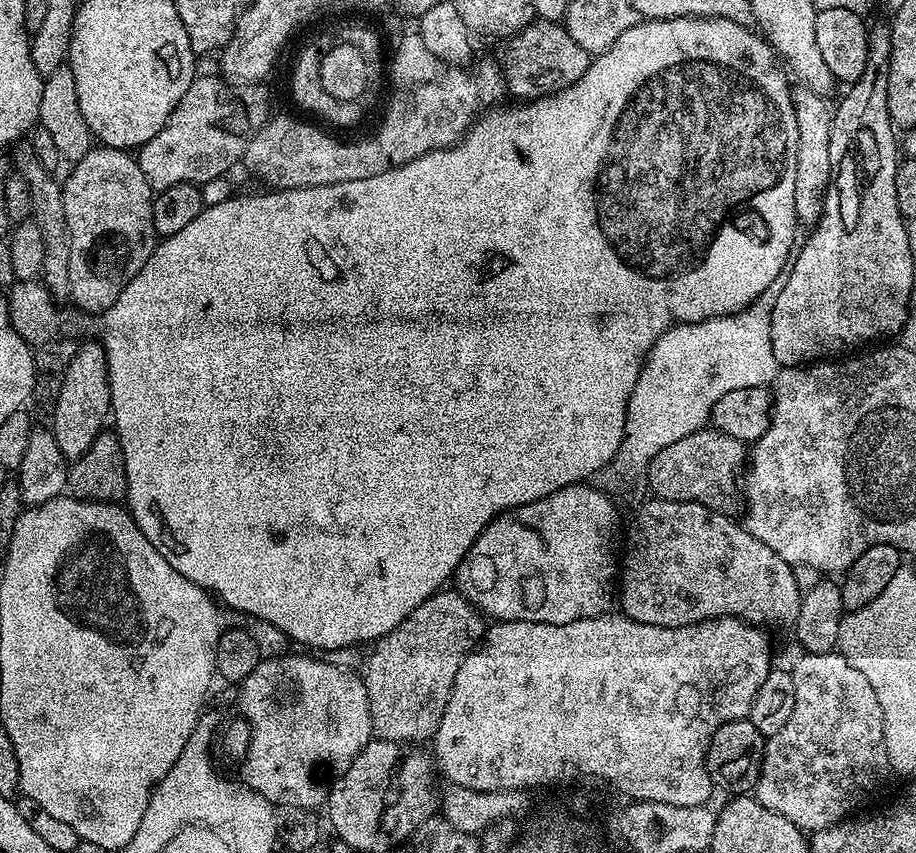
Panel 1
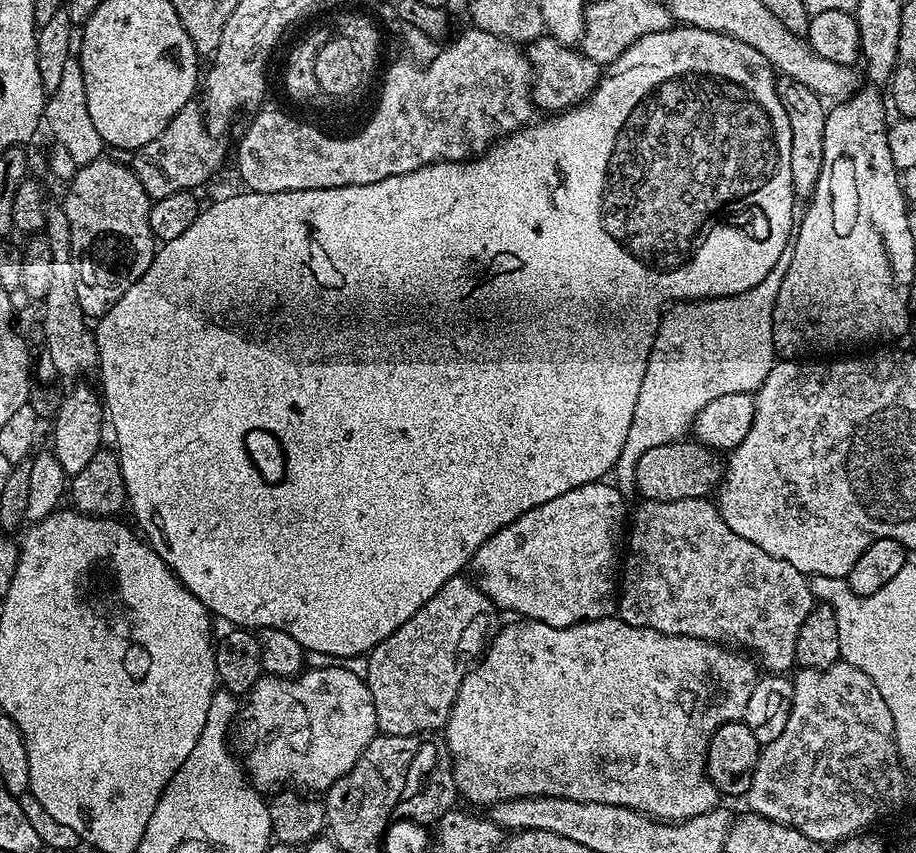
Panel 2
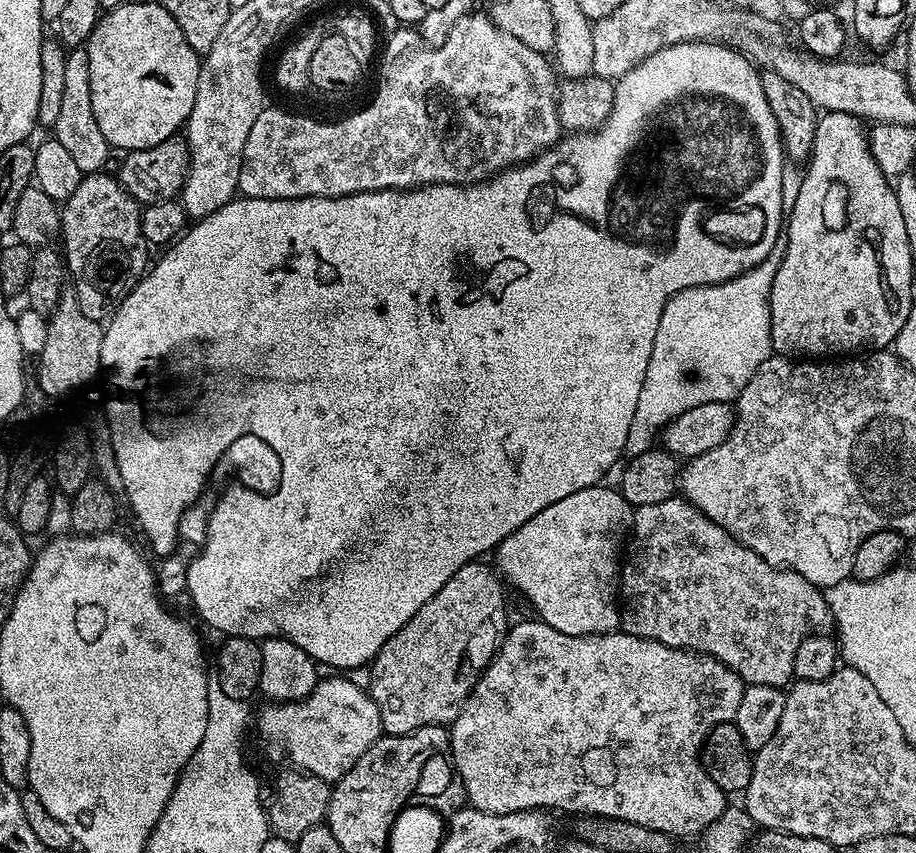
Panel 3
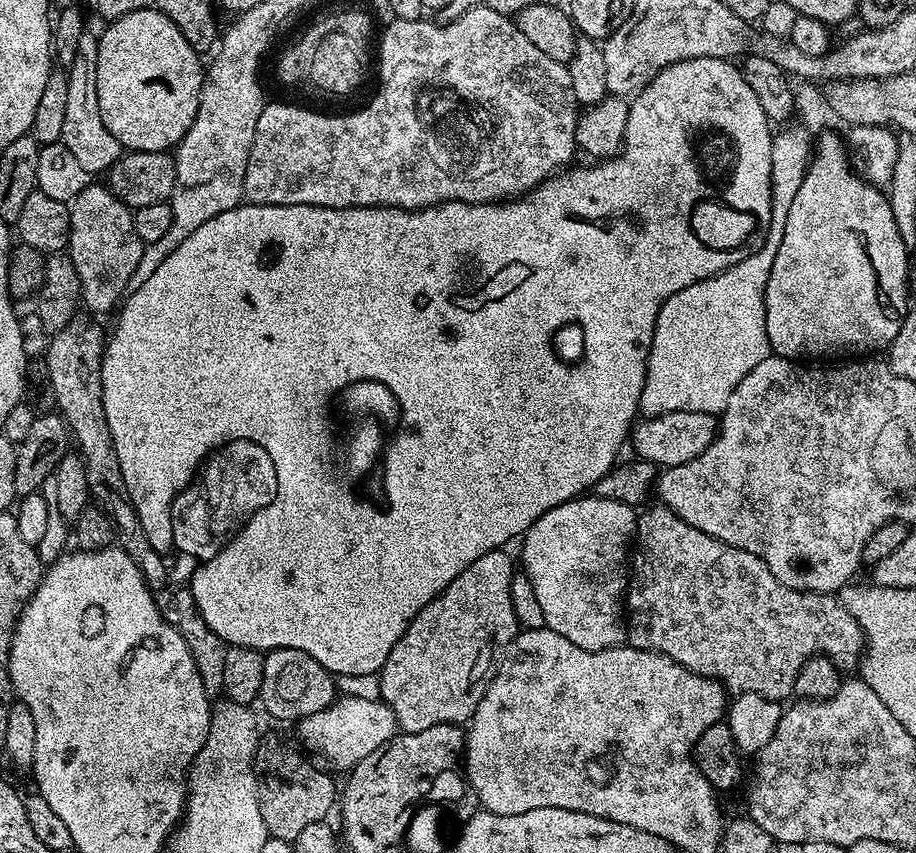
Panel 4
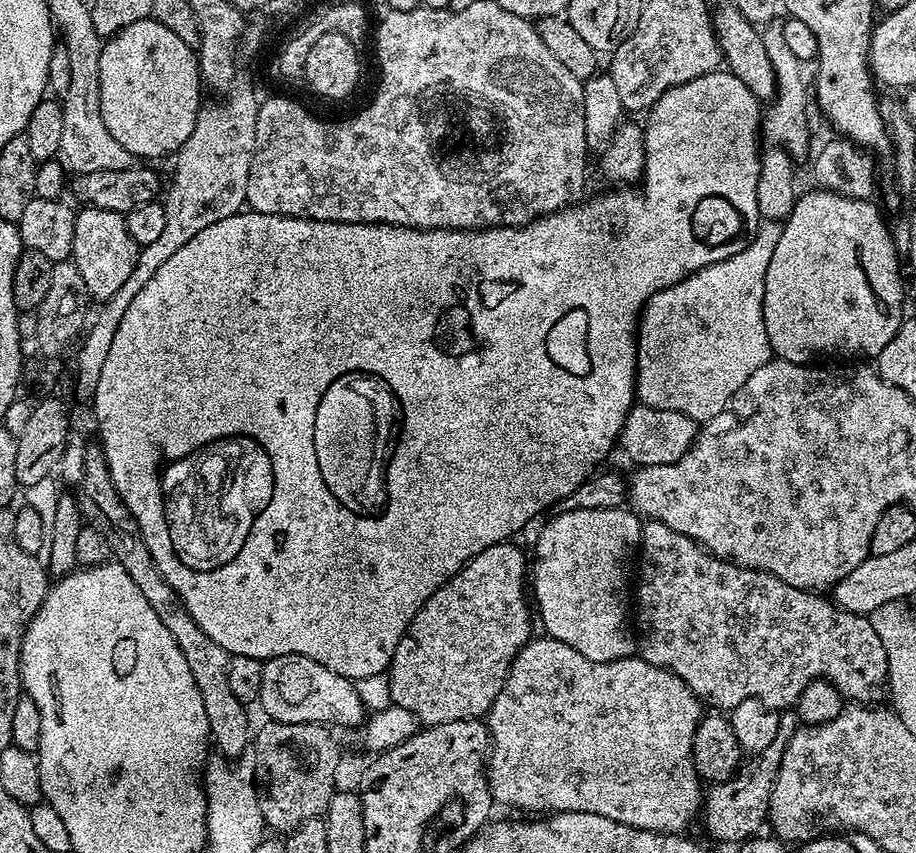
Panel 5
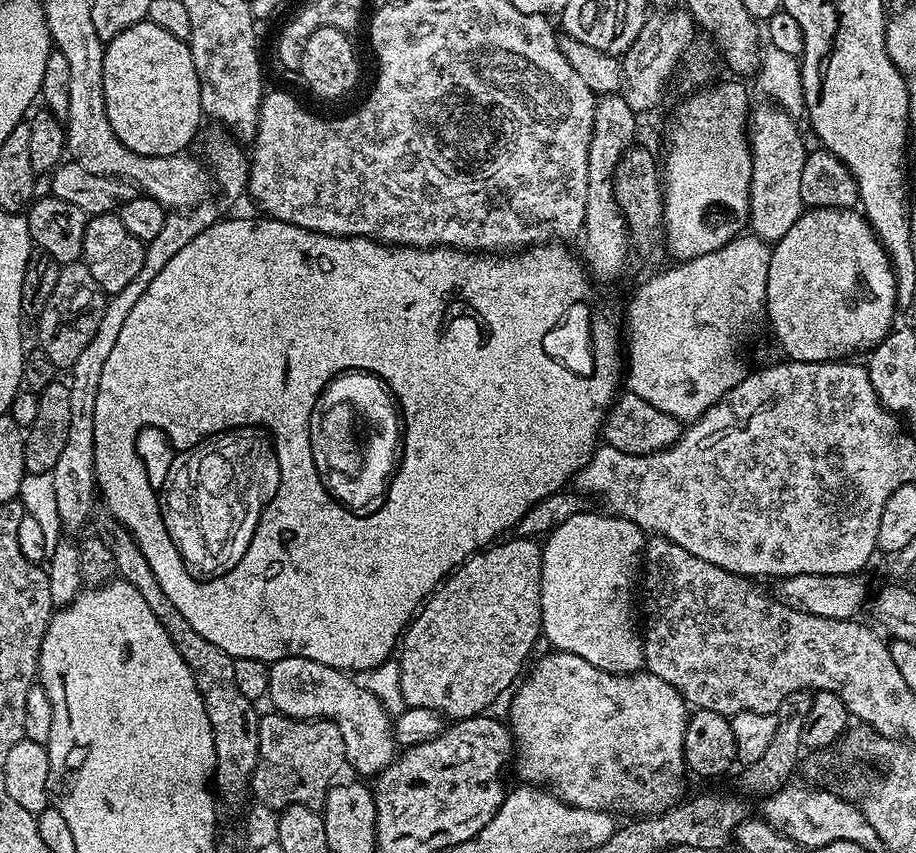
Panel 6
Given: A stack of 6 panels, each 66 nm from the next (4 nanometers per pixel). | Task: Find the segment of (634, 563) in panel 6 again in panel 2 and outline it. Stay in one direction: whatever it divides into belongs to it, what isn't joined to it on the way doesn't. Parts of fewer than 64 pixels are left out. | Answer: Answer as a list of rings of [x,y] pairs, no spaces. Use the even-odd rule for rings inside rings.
[[[597,482],[583,484],[574,490],[566,490],[566,494],[558,494],[558,498],[550,498],[550,502],[542,502],[542,506],[534,506],[530,510],[526,510],[526,514],[522,514],[518,519],[510,522],[502,530],[498,530],[490,538],[486,538],[486,542],[482,542],[482,546],[478,546],[478,550],[472,556],[470,565],[470,572],[474,577],[476,587],[483,590],[491,598],[497,609],[504,611],[505,608],[508,612],[517,612],[515,615],[525,620],[546,622],[546,626],[565,628],[566,626],[583,624],[585,620],[602,619],[613,611],[614,597],[618,592],[618,552],[616,556],[616,543],[619,540],[621,543],[622,533],[626,528],[624,504],[626,504],[626,498],[616,489],[615,483]]]

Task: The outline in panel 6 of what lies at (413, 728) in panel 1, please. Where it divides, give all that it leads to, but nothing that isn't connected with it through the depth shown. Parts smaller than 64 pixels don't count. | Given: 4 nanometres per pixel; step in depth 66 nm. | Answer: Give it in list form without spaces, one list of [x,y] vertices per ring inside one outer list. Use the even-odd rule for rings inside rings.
[[[532,538],[511,539],[493,543],[464,561],[432,593],[427,603],[413,616],[412,623],[404,629],[398,645],[398,663],[402,698],[407,707],[434,710],[445,717],[452,716],[448,718],[453,721],[465,720],[487,713],[491,709],[488,707],[504,691],[507,693],[525,671],[529,663],[528,655],[531,654],[536,639],[539,641],[542,636],[542,548]]]

